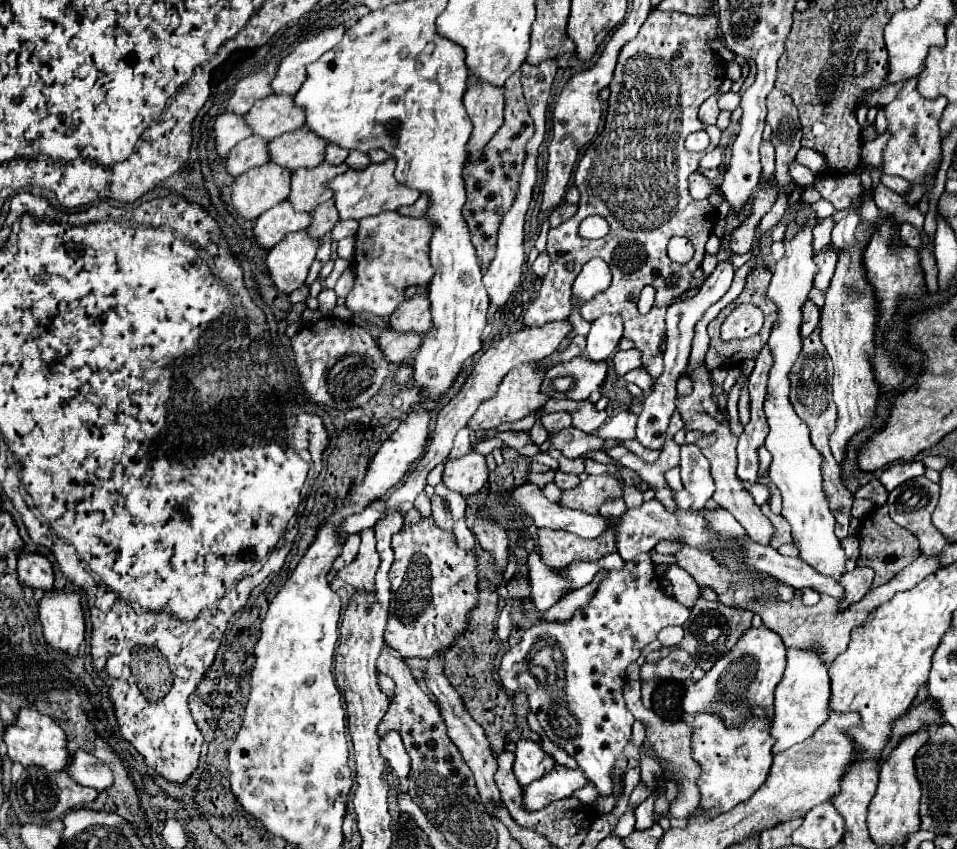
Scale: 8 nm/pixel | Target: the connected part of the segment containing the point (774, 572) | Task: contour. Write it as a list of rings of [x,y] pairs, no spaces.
[[[753,540],[745,542],[747,548],[747,562],[761,572],[767,572],[785,584],[793,586],[795,590],[815,590],[819,594],[829,594],[837,600],[845,598],[845,588],[835,580],[825,574],[817,574],[809,564],[805,564],[801,558],[787,558],[781,556],[775,548],[771,546],[761,546],[755,544]]]

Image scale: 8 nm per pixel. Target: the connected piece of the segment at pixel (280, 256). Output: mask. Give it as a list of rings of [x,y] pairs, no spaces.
[[[293,232],[267,252],[265,266],[279,294],[291,294],[303,286],[315,260],[317,240],[305,232]]]

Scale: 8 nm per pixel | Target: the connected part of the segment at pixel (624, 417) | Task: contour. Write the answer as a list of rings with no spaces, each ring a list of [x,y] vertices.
[[[623,410],[621,414],[617,414],[609,422],[605,422],[601,428],[597,428],[593,432],[593,436],[633,440],[635,432],[637,432],[637,414],[633,414],[631,410]]]

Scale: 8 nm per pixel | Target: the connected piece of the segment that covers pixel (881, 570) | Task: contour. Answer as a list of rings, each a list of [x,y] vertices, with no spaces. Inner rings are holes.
[[[879,506],[875,508],[861,524],[861,530],[859,530],[859,542],[861,542],[861,556],[857,560],[857,566],[873,566],[875,570],[875,580],[873,580],[873,588],[883,580],[889,582],[899,570],[903,570],[907,564],[911,564],[919,554],[919,542],[917,538],[913,538],[913,534],[909,534],[909,530],[905,530],[903,526],[897,526],[891,518],[889,518],[889,512],[887,512],[887,506]],[[893,548],[893,554],[891,550]],[[879,580],[879,582],[877,582]]]

